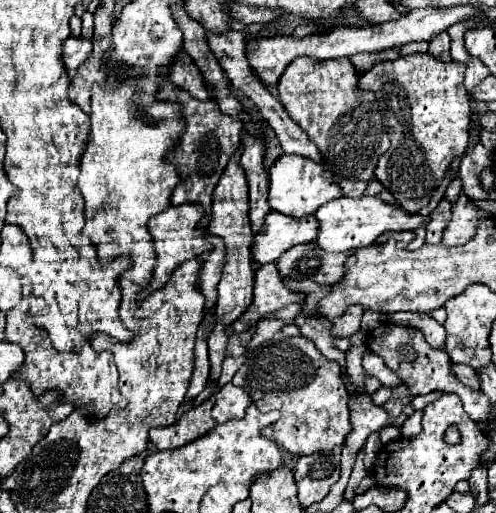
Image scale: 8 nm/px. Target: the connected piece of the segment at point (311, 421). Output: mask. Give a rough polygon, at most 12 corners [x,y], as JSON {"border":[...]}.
{"border":[[307,337],[263,341],[233,383],[293,455],[351,431],[341,367]]}

